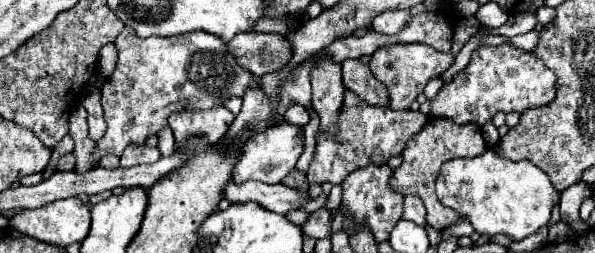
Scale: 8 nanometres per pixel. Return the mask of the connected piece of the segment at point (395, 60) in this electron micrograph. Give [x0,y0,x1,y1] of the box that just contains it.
[370,44,454,110]

